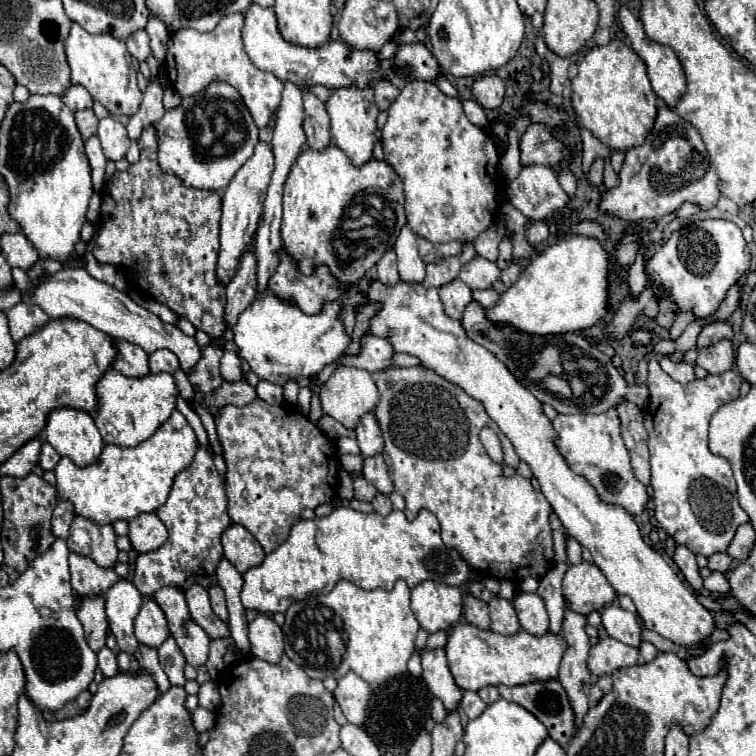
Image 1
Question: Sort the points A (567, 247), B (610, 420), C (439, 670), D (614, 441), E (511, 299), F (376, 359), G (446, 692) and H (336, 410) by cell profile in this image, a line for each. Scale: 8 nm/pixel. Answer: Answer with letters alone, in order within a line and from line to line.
A E
B D
C G
F
H

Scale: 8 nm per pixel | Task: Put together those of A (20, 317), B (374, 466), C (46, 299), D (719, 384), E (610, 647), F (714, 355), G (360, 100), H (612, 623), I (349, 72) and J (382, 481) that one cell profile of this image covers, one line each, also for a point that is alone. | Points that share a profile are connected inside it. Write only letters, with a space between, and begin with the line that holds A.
A
B J
C
D
E
F
G
H
I

